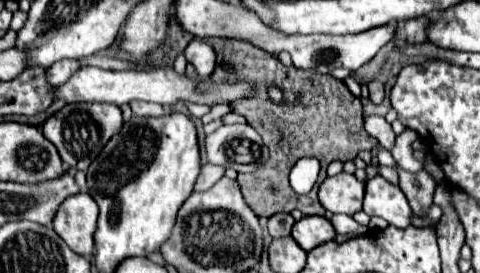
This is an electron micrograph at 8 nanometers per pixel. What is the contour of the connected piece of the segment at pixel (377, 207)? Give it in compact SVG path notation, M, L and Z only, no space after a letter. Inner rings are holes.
M384 177L366 181L364 211L370 217L382 217L394 227L408 227L412 223L412 209L400 187L388 183Z

